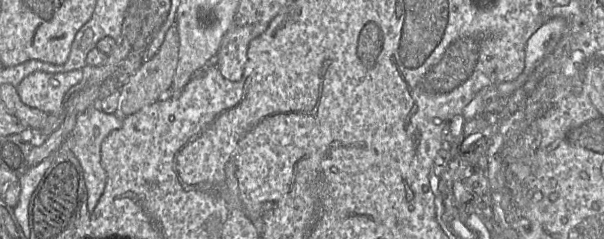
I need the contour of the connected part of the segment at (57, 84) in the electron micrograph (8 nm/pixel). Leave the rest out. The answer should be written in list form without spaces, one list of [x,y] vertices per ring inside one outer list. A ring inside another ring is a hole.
[[[80,69],[64,73],[34,72],[25,77],[16,90],[21,101],[48,115],[63,111],[64,96],[83,76]]]

